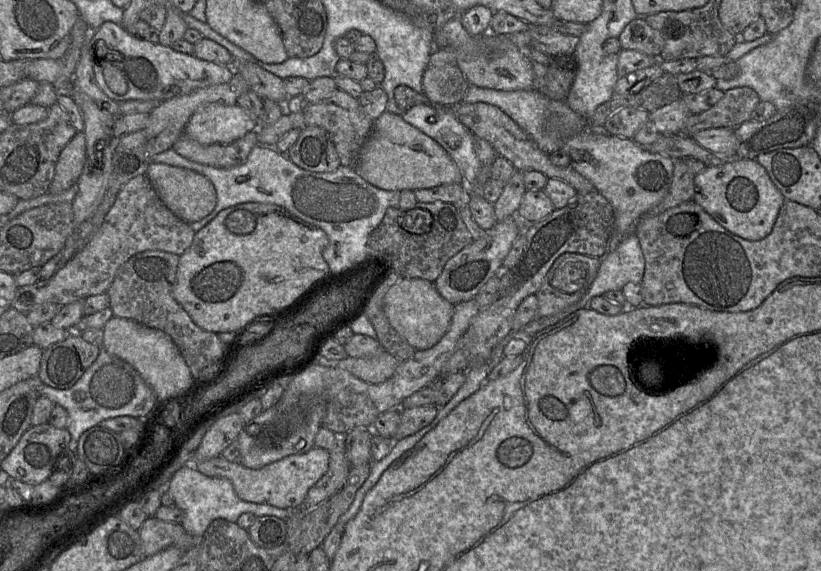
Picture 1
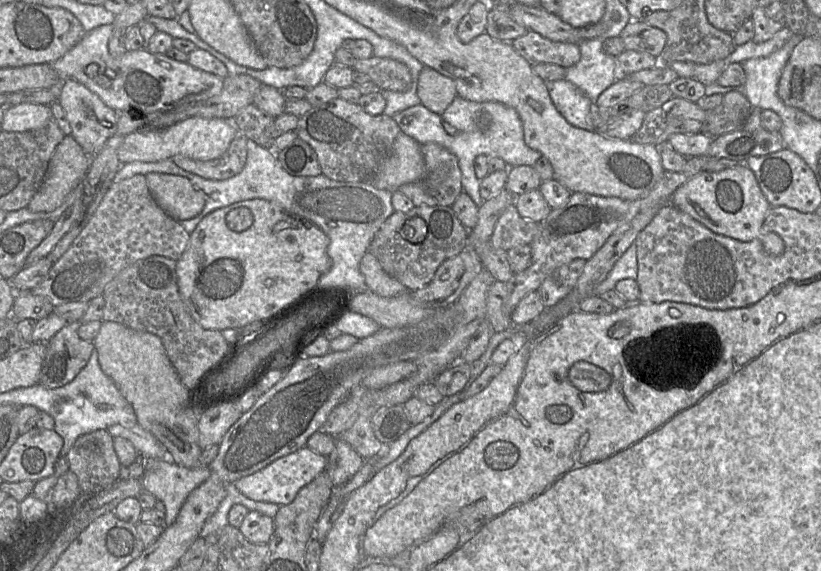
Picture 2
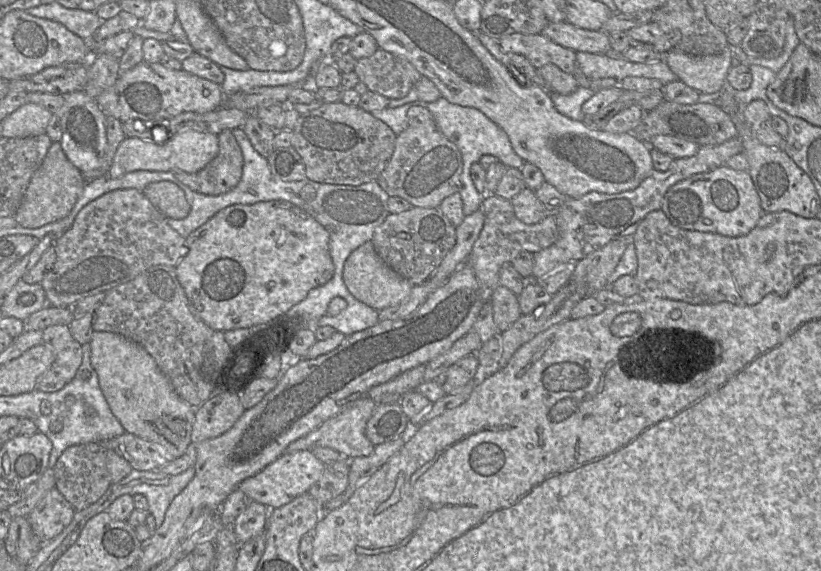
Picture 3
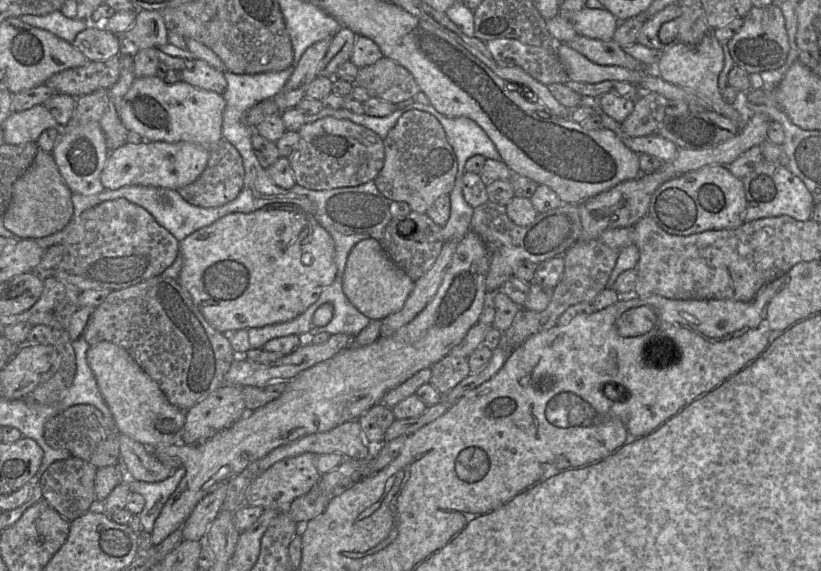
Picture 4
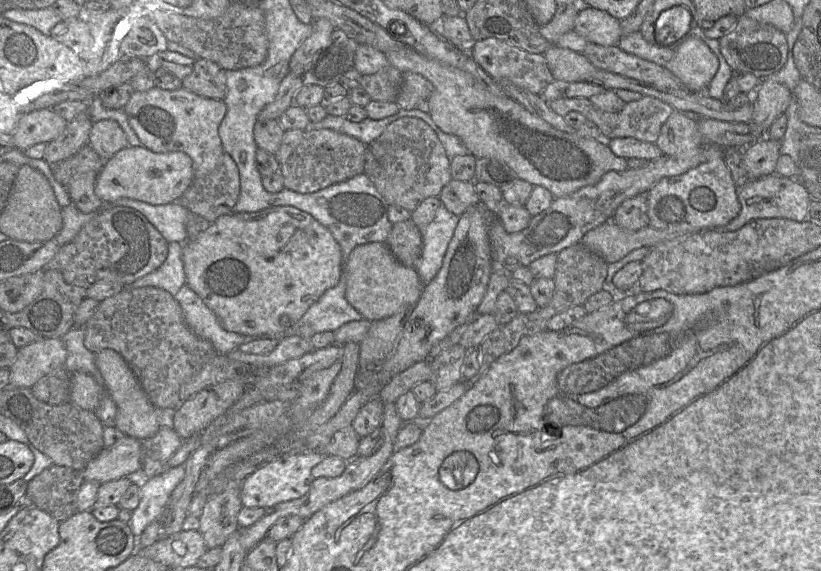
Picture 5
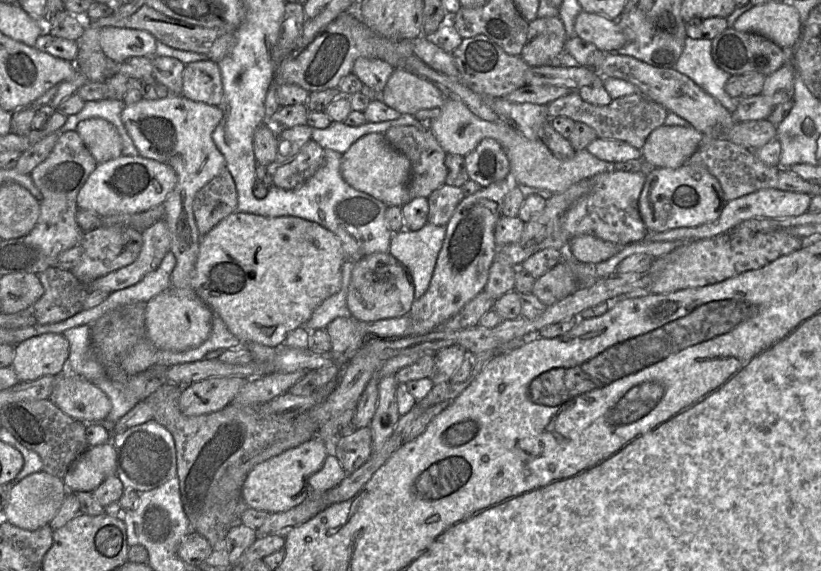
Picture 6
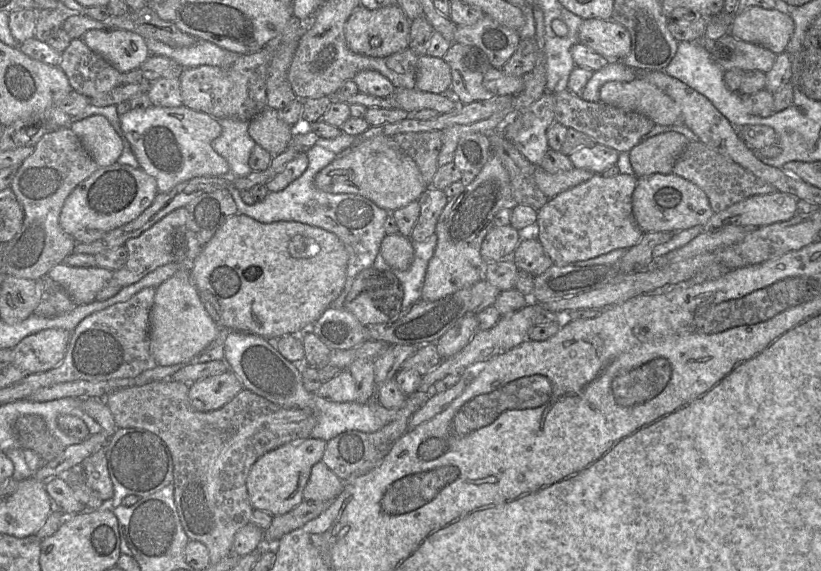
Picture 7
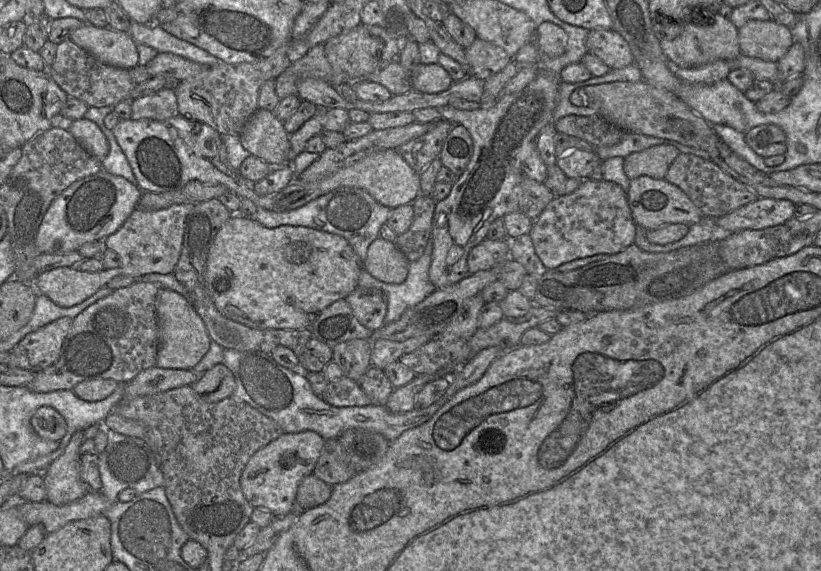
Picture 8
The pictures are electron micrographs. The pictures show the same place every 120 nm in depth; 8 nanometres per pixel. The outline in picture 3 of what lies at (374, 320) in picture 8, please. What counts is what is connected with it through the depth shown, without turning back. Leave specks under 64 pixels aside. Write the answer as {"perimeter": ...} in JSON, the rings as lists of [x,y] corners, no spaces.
{"perimeter":[[[372,241],[360,245],[349,255],[344,265],[343,280],[349,292],[357,300],[378,311],[400,304],[413,288],[408,280],[380,258]]]}

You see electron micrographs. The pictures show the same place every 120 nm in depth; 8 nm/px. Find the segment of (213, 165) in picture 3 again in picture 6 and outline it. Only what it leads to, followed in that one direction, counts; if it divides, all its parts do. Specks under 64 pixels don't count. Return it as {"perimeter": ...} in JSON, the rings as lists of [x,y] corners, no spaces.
{"perimeter":[[[224,169],[205,184],[193,200],[193,215],[201,236],[237,211],[237,190],[231,173]]]}

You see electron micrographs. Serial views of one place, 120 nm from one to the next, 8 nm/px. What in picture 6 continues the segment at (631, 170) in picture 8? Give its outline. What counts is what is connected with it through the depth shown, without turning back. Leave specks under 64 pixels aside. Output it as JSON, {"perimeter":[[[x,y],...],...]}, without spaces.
{"perimeter":[[[662,125],[645,141],[641,158],[652,168],[677,169],[687,163],[702,139],[703,134],[690,125]]]}

